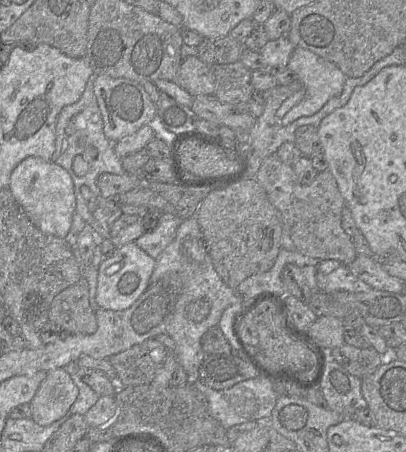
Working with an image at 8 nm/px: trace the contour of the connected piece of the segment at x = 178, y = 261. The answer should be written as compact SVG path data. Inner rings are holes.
M191 217L183 220L176 231L174 240L156 259L155 269L150 277L150 283L157 283L166 274L181 274L183 288L176 303L172 318L167 326L166 334L175 342L175 348L171 354L186 372L187 383L192 385L199 380L199 369L205 359L205 353L201 345L201 337L209 328L218 326L223 312L228 307L234 304L241 304L242 307L248 306L255 298L266 292L272 292L285 297L286 290L282 282L282 271L288 264L295 264L299 267L313 266L318 272L322 272L326 275L342 265L341 262L337 260L311 258L300 254L298 251L288 251L281 248L270 270L248 277L236 288L231 288L218 275L209 255L206 260L202 262L189 260L184 255L184 240L198 238L202 238L202 236L197 219Z

